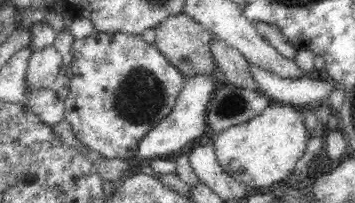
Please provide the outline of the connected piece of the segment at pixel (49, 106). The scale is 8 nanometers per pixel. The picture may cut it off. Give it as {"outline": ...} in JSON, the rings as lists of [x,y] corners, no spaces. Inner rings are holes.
{"outline":[[[26,88],[25,106],[33,110],[45,124],[53,126],[65,121],[64,101],[60,101],[55,93],[56,88],[32,92]]]}

